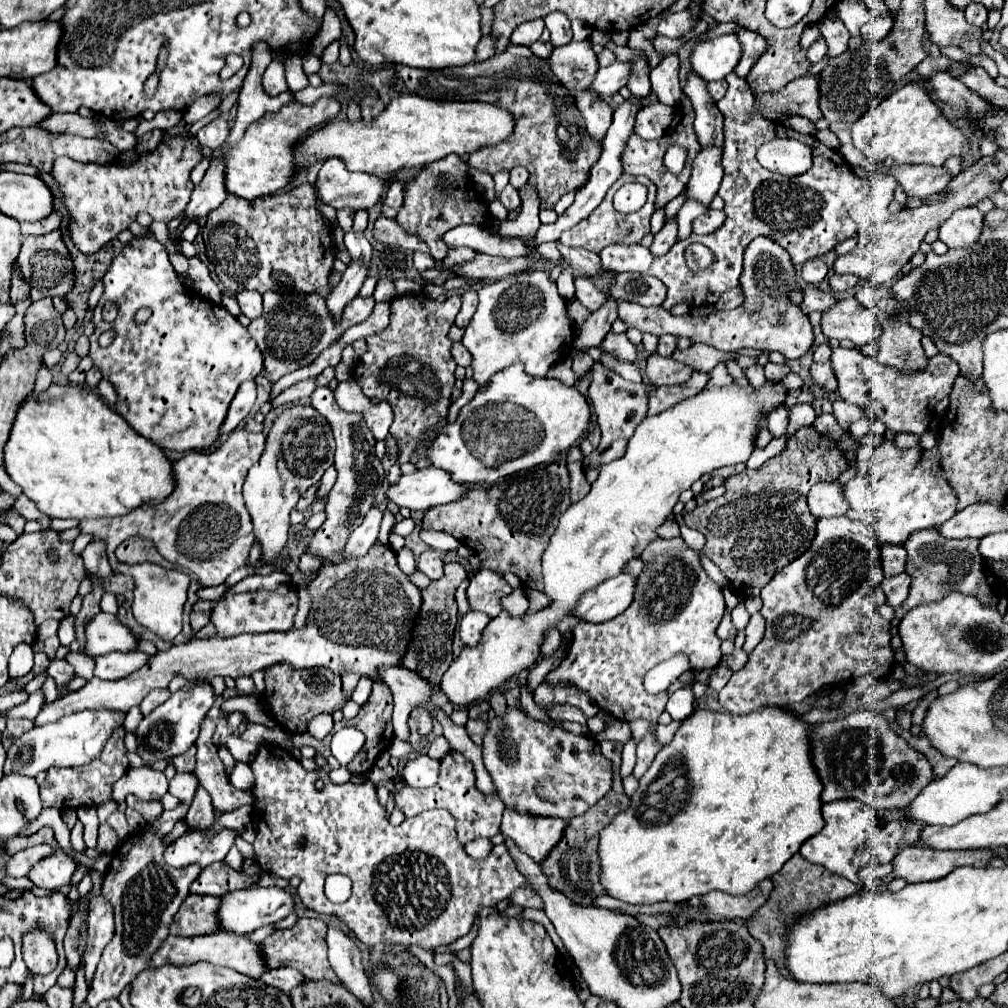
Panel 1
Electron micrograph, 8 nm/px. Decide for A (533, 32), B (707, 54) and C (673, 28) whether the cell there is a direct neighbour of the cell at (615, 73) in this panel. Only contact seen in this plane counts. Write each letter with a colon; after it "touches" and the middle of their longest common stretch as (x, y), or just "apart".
A: apart
B: apart
C: apart

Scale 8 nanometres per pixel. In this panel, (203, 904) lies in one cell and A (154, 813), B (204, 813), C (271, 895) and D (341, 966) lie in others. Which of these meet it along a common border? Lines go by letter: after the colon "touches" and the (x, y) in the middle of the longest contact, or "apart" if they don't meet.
A: apart
B: apart
C: touches (219, 916)
D: apart

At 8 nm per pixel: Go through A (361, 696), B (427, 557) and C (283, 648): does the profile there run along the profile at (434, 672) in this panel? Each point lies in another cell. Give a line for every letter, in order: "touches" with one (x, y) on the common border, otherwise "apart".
A: apart
B: touches (443, 573)
C: touches (413, 627)

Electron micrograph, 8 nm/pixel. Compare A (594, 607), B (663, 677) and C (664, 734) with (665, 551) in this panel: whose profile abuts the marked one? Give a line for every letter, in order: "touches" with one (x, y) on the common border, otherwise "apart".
A: touches (618, 613)
B: touches (660, 663)
C: touches (655, 735)

